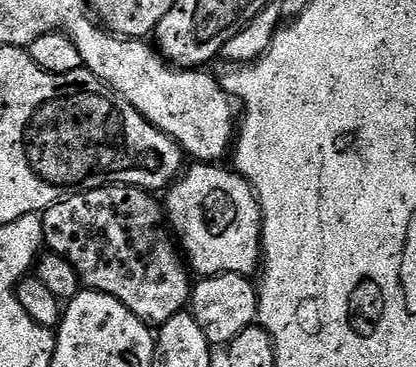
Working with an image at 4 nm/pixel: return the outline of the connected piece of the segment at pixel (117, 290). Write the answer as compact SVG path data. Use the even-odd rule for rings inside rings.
M106 185L104 189L64 197L40 214L40 218L45 245L52 252L63 255L63 259L67 259L67 263L79 271L79 279L85 289L97 289L100 293L119 299L119 303L126 305L139 320L160 327L188 306L191 273L167 228L166 210L162 202L153 197L156 196L152 192L134 189L132 185Z

